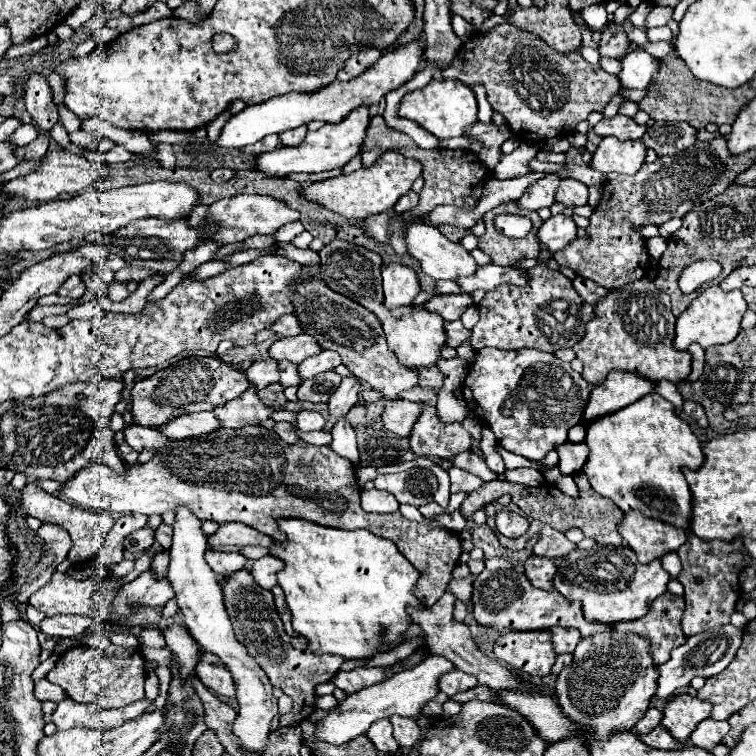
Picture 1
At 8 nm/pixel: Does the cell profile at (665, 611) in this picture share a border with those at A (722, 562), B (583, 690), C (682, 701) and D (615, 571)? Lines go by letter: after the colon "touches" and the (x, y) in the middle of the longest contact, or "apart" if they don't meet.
A: touches (681, 617)
B: touches (639, 635)
C: apart
D: touches (639, 617)

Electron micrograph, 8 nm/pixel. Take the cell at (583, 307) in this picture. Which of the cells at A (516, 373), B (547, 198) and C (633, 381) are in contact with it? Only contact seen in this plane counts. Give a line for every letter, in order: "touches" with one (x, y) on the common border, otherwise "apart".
A: touches (516, 349)
B: apart
C: apart

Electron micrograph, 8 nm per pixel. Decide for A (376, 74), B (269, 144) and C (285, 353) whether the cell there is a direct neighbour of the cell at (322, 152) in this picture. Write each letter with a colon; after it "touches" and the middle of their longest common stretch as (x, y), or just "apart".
A: touches (349, 113)
B: touches (263, 152)
C: apart

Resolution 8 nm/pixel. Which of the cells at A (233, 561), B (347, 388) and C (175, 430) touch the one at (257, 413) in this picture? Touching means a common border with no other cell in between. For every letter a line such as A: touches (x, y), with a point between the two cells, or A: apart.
A: apart
B: apart
C: touches (217, 418)

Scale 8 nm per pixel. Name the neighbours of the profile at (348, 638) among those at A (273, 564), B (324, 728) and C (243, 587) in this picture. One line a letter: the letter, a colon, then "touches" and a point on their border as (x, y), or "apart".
A: touches (280, 569)
B: apart
C: touches (316, 653)

